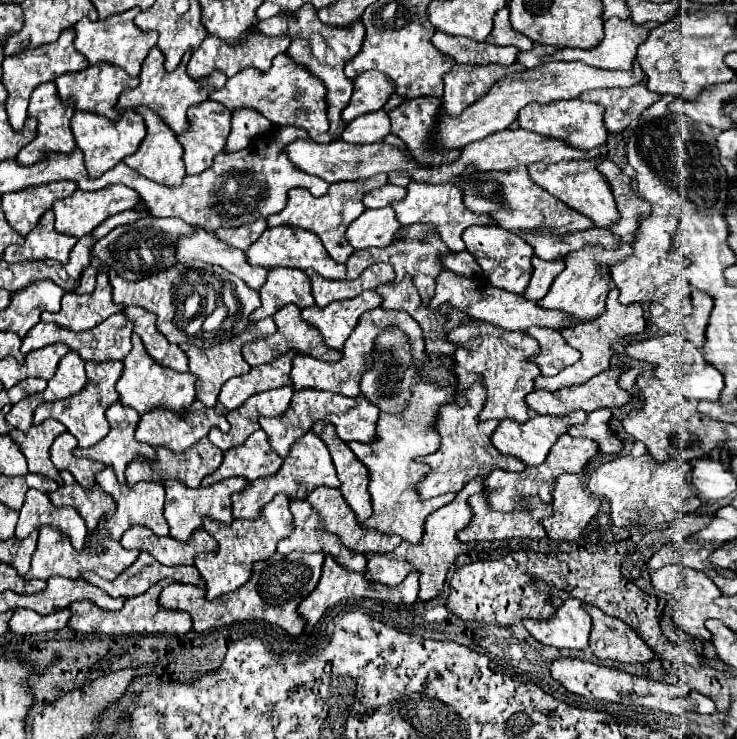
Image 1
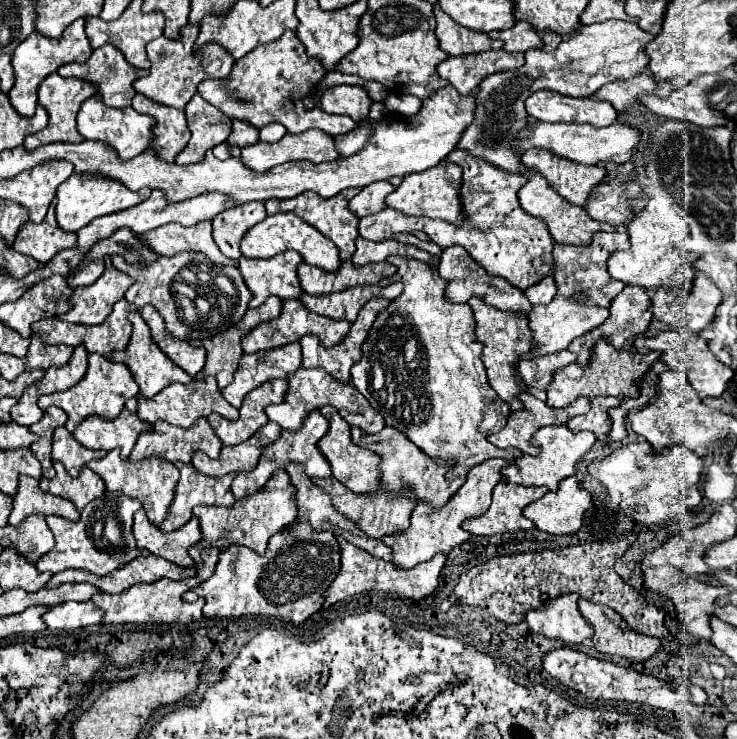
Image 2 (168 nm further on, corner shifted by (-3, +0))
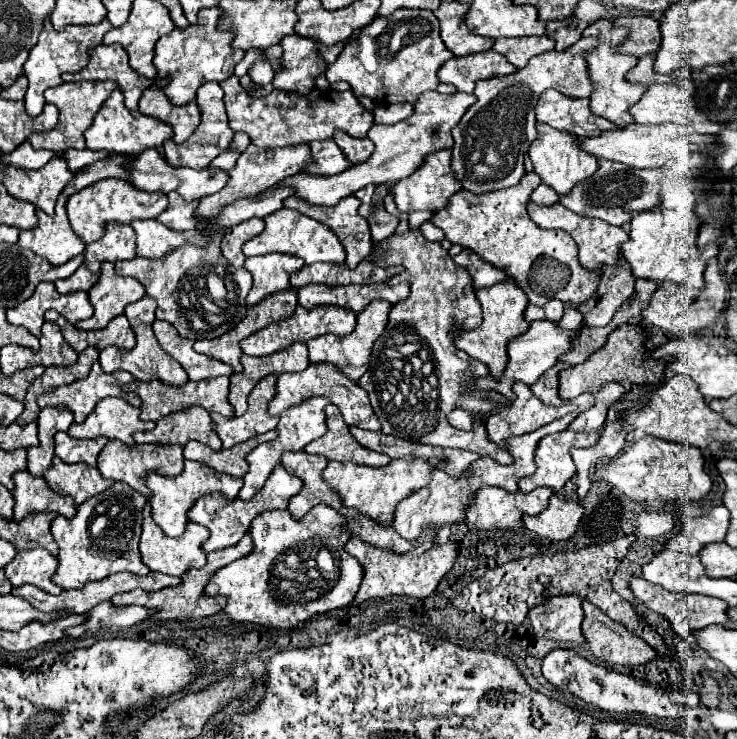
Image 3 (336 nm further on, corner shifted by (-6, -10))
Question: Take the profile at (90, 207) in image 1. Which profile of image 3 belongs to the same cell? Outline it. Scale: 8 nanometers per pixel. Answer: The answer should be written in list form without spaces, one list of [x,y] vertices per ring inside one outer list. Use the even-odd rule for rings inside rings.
[[[104,178],[98,180],[80,192],[68,196],[66,200],[66,214],[70,220],[70,226],[78,238],[82,238],[84,244],[96,242],[104,236],[106,224],[118,222],[118,224],[130,224],[132,220],[144,220],[144,218],[156,218],[168,204],[166,194],[160,192],[136,192],[132,184],[126,180],[116,180],[116,178]]]

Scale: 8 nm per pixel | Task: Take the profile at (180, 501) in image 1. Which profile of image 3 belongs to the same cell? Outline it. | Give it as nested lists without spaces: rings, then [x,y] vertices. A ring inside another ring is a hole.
[[[192,460],[184,462],[184,472],[176,478],[166,478],[160,474],[148,474],[146,478],[148,488],[152,490],[152,518],[154,522],[162,528],[162,532],[170,538],[178,538],[184,534],[186,524],[188,524],[188,510],[196,504],[196,500],[200,500],[202,496],[210,496],[214,492],[220,492],[222,496],[226,496],[228,500],[234,500],[242,488],[242,480],[240,478],[232,478],[232,476],[216,476],[216,472],[212,472],[212,468],[204,468],[204,464],[196,464]]]

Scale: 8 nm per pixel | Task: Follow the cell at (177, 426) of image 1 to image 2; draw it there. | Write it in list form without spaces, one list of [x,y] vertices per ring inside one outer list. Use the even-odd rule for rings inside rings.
[[[193,378],[189,384],[169,384],[167,388],[163,388],[157,396],[153,398],[137,398],[139,400],[139,418],[153,424],[155,420],[165,420],[169,424],[175,424],[175,426],[181,426],[181,428],[189,428],[197,418],[201,416],[209,416],[211,412],[219,412],[221,416],[229,418],[229,420],[237,420],[239,418],[239,410],[233,408],[225,398],[223,394],[217,390],[217,380],[213,378],[203,378],[203,380],[197,380]]]

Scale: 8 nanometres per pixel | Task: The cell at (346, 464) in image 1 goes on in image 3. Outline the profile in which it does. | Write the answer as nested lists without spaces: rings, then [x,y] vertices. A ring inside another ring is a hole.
[[[328,404],[324,412],[326,412],[328,432],[324,438],[318,438],[304,448],[308,454],[324,456],[328,462],[354,462],[370,468],[384,468],[390,464],[388,456],[356,444],[336,406]]]

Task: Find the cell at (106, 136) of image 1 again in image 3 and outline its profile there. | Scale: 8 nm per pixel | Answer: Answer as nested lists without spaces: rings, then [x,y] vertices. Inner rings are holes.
[[[116,88],[112,92],[112,96],[102,104],[100,112],[94,116],[92,126],[84,132],[86,138],[86,148],[90,150],[108,150],[108,152],[122,152],[122,154],[130,154],[136,156],[148,148],[160,148],[166,140],[172,138],[172,128],[168,128],[168,124],[144,116],[140,112],[128,112],[124,108],[124,98],[120,96],[120,90]]]

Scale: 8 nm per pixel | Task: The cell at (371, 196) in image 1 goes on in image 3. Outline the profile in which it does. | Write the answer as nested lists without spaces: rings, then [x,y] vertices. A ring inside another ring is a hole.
[[[376,186],[362,188],[360,192],[356,192],[356,196],[362,202],[360,208],[358,208],[358,214],[368,222],[370,232],[372,232],[372,240],[380,242],[380,240],[392,236],[392,232],[394,232],[394,228],[398,224],[398,216],[386,212],[384,206],[380,206],[380,204],[374,202]]]

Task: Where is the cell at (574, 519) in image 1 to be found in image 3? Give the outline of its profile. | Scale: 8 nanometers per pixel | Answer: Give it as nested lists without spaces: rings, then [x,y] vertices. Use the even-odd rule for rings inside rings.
[[[568,480],[562,490],[552,494],[550,506],[538,514],[538,516],[524,516],[524,526],[550,540],[568,540],[576,534],[580,520],[582,520],[584,508],[580,506],[578,494],[576,494],[576,484]]]

